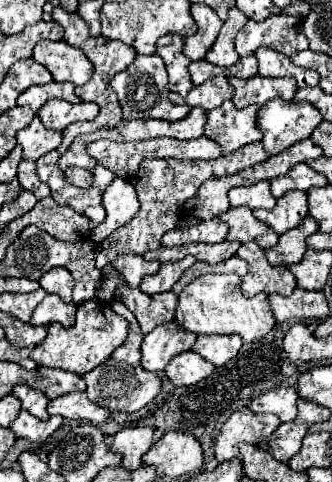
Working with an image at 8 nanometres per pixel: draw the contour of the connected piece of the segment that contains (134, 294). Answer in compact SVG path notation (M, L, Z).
M121 285L115 291L115 299L121 301L137 317L139 327L141 327L143 333L149 333L157 325L175 319L177 295L173 291L157 293L157 295L147 295L139 287Z

